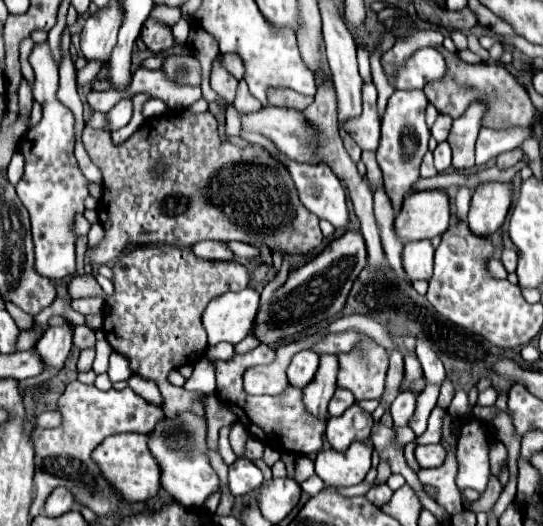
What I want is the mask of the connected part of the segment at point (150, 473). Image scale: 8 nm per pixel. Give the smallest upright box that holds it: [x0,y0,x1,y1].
[93,434,161,502]

